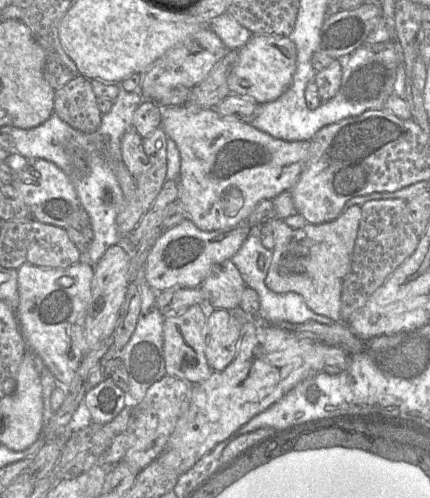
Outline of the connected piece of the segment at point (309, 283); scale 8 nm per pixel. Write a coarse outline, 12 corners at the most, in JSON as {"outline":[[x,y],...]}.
{"outline":[[361,212],[279,218],[266,286],[341,321]]}

